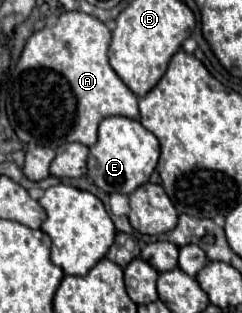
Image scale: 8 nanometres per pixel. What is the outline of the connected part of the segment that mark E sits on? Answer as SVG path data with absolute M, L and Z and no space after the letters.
M106 117L98 129L98 141L90 147L88 177L104 193L130 195L134 189L144 185L158 165L160 145L156 135L142 127L140 121L130 117Z

